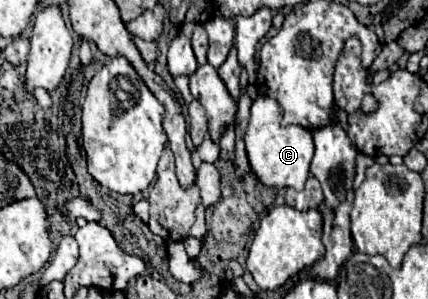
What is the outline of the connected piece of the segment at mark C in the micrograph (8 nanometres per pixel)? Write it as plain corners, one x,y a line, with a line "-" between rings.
260,96
252,104
252,116
248,122
248,130
244,136
246,142
246,154
252,172
258,176
258,180
264,186
270,188
294,188
302,190
304,182
308,178
310,160
314,156
314,142
312,134
302,126
280,126
280,104
274,98

